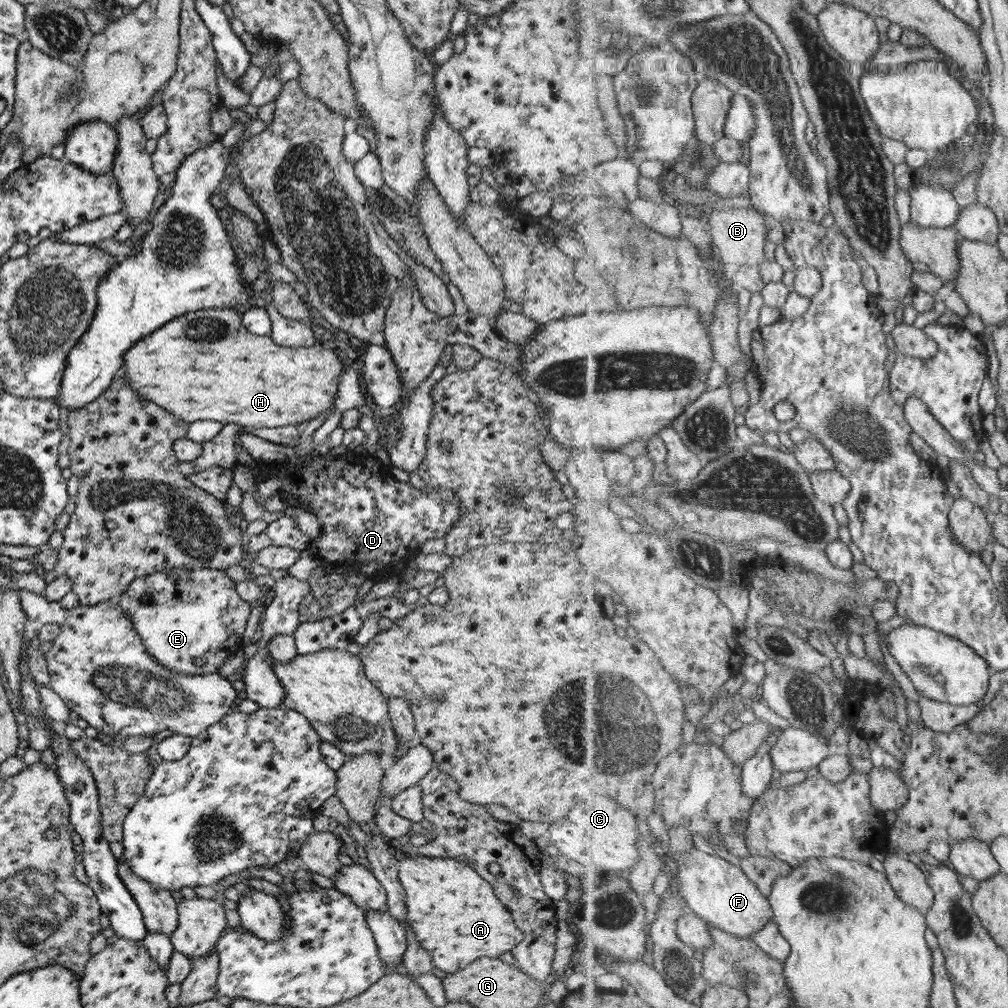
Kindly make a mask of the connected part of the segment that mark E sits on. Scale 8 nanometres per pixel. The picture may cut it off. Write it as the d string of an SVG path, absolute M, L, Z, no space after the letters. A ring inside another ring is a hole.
M183 566L165 568L137 577L125 587L123 593L116 596L114 607L121 611L125 620L129 620L131 628L142 640L145 652L159 666L175 674L189 675L217 673L228 655L241 648L242 634L251 611L249 603L239 599L235 592L235 583L224 571L210 568L189 569ZM195 658L203 660L203 664L195 666Z

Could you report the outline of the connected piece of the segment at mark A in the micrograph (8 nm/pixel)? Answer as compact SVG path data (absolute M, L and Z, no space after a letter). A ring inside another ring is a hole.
M399 857L396 865L397 879L405 893L405 922L411 926L419 946L429 952L435 968L449 974L465 968L469 962L481 956L495 956L511 950L521 942L522 932L516 927L511 913L494 895L491 885L481 879L474 870L452 858Z

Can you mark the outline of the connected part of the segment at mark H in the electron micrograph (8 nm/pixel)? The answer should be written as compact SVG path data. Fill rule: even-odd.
M203 309L202 311L188 312L184 315L168 320L161 328L153 330L149 336L133 344L131 348L125 350L123 354L123 366L119 368L118 373L122 373L129 387L145 401L156 404L159 408L164 408L169 414L176 416L179 420L186 423L195 422L196 420L214 420L220 423L239 424L247 428L277 428L287 424L299 423L309 418L315 418L331 406L336 396L337 376L342 373L343 365L337 359L332 351L330 344L315 344L309 347L289 348L275 344L269 335L257 336L249 332L240 323L240 312L233 309Z

